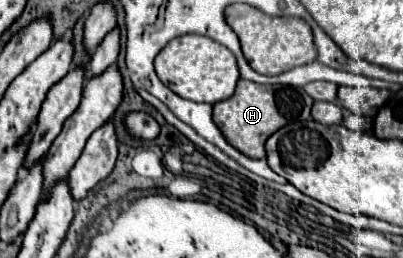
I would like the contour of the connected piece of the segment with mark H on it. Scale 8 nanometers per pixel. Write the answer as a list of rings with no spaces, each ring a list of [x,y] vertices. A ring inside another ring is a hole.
[[[240,79],[236,83],[236,91],[234,91],[234,95],[230,99],[224,99],[220,103],[214,103],[212,119],[214,119],[216,127],[222,131],[224,139],[232,147],[236,147],[240,153],[244,153],[246,157],[252,157],[252,159],[266,157],[266,151],[264,151],[266,139],[274,131],[278,131],[280,127],[286,125],[286,119],[276,109],[272,87],[258,85],[258,83],[244,81],[244,79]]]

